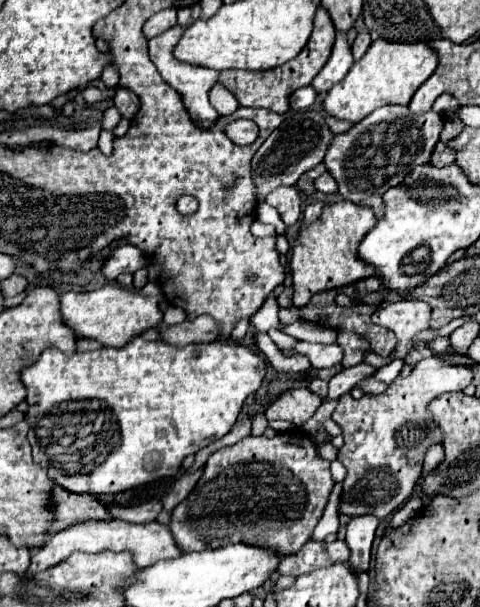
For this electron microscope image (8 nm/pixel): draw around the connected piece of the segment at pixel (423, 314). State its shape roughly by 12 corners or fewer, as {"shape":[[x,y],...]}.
{"shape":[[399,300],[371,320],[397,336],[391,358],[405,358],[429,326],[431,306]]}

